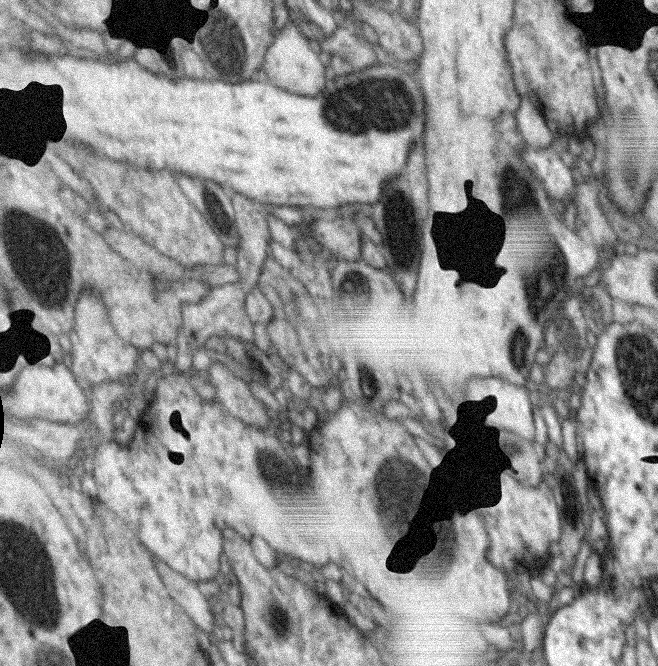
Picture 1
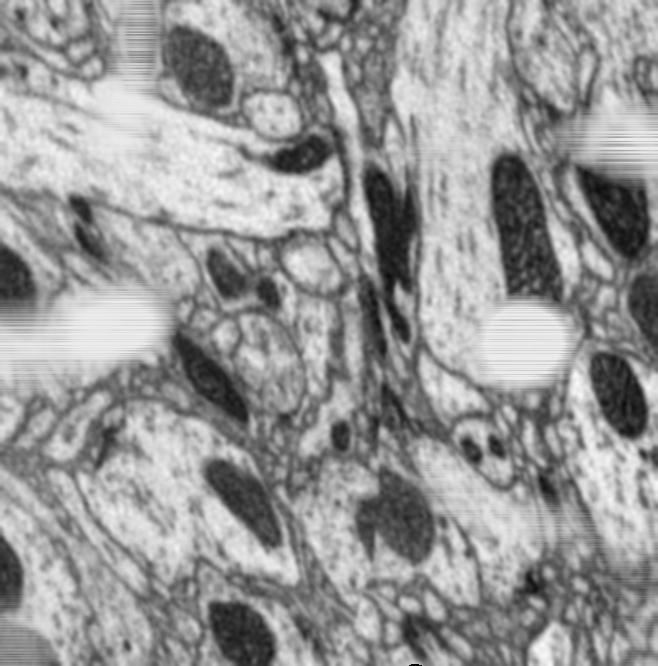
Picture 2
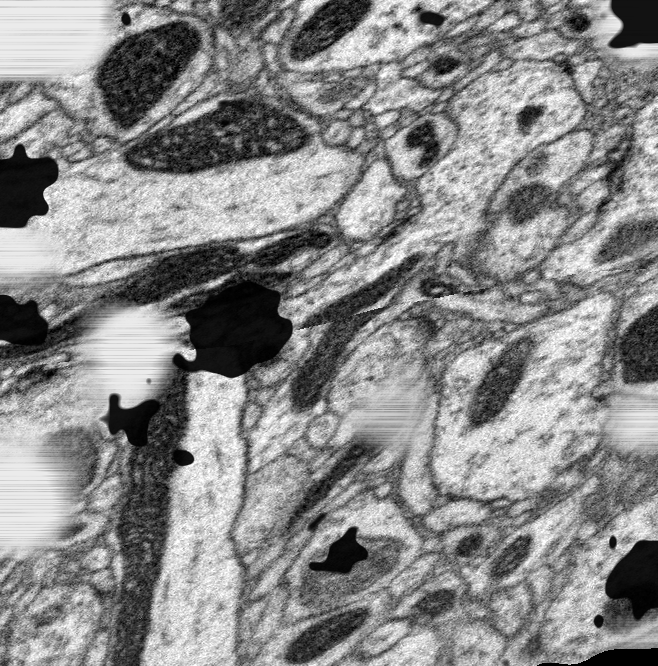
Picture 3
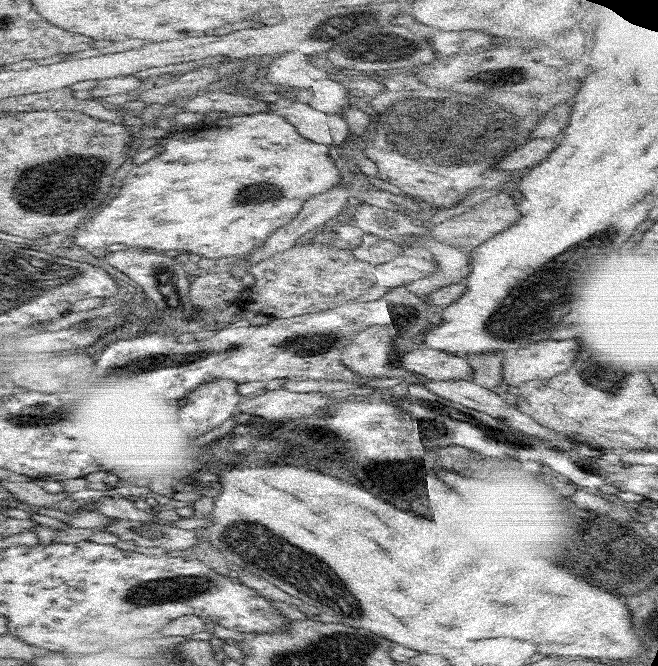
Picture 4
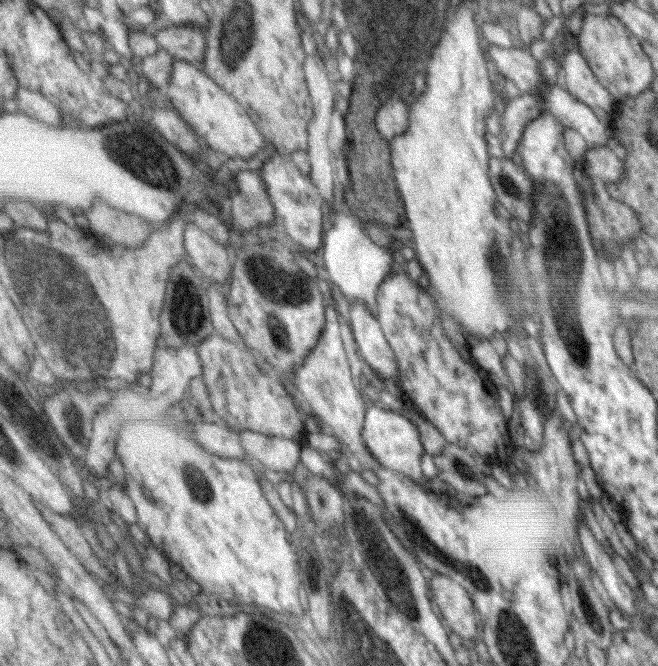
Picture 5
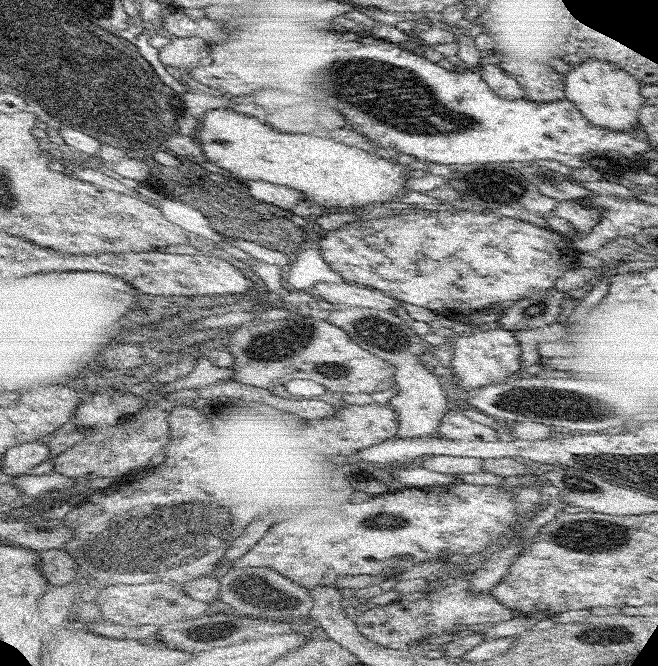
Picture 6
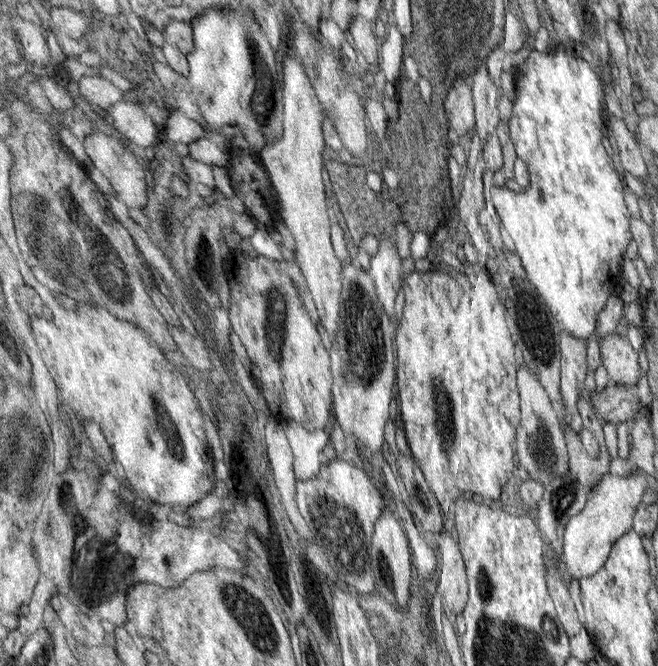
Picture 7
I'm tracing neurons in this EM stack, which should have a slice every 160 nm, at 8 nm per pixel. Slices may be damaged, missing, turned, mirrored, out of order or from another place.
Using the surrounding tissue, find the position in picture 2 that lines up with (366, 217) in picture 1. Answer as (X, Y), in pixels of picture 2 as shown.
(345, 230)

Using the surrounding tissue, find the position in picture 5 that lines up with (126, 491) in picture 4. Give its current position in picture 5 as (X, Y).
(515, 464)

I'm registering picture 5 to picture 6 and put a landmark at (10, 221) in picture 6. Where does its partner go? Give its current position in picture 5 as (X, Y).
(247, 36)

